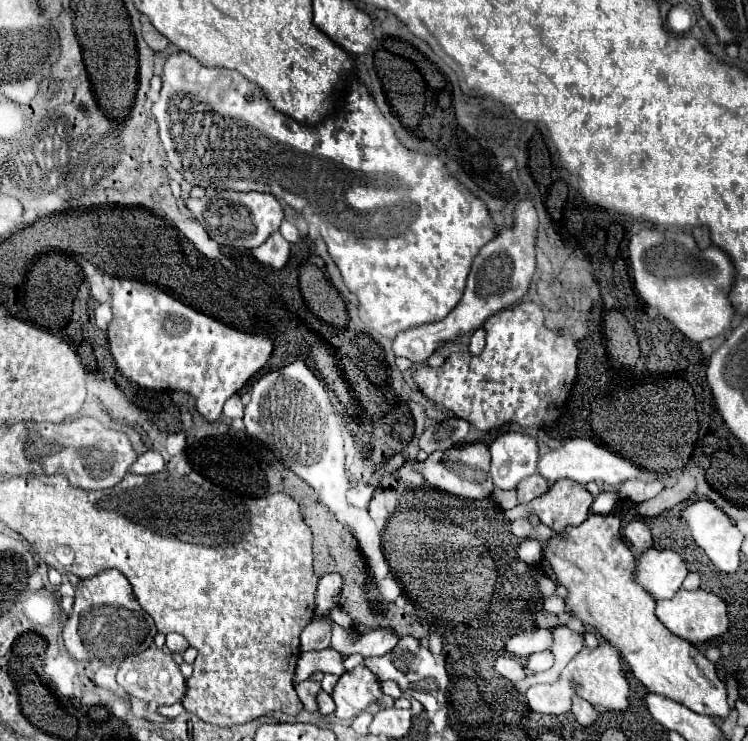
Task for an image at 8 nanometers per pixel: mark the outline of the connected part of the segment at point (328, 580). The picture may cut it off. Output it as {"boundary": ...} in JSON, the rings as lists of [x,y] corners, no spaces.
{"boundary":[[[329,573],[329,575],[323,575],[319,579],[319,585],[317,585],[317,613],[327,613],[329,609],[333,609],[339,601],[339,593],[341,593],[341,575],[337,573]]]}

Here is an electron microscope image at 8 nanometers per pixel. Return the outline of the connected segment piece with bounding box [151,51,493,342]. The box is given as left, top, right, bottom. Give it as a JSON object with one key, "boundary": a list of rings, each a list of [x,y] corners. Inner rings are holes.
{"boundary":[[[173,53],[167,57],[165,61],[165,69],[163,69],[163,89],[161,89],[161,97],[159,101],[153,105],[153,115],[159,123],[159,135],[161,135],[161,143],[163,143],[163,149],[167,153],[167,159],[169,163],[177,169],[177,171],[187,171],[193,167],[193,177],[187,177],[187,181],[191,181],[191,187],[193,185],[201,185],[201,187],[213,187],[217,191],[221,189],[233,189],[233,191],[263,191],[263,193],[271,193],[275,195],[277,199],[283,199],[287,205],[291,205],[295,211],[299,211],[301,215],[305,215],[305,209],[307,209],[307,223],[313,223],[319,227],[327,247],[329,247],[329,253],[333,257],[333,261],[337,263],[347,287],[351,289],[347,301],[344,300],[349,315],[349,319],[353,317],[359,317],[367,327],[375,329],[375,333],[381,333],[383,337],[391,339],[399,333],[399,331],[405,331],[409,327],[417,327],[417,325],[423,325],[423,323],[433,323],[433,321],[441,321],[447,317],[447,313],[459,303],[461,295],[463,295],[463,289],[465,289],[465,279],[469,275],[469,267],[471,267],[471,261],[473,257],[477,255],[477,251],[493,239],[493,219],[485,207],[485,203],[478,197],[475,197],[473,193],[469,193],[467,187],[459,183],[449,171],[447,167],[435,157],[435,155],[425,153],[413,153],[409,149],[405,149],[399,139],[395,137],[393,133],[393,127],[387,123],[387,119],[379,113],[371,93],[367,91],[367,87],[363,84],[363,81],[359,77],[351,77],[347,79],[347,85],[345,85],[345,99],[343,99],[343,107],[331,115],[331,117],[325,117],[323,121],[319,121],[317,125],[309,127],[309,125],[299,125],[297,121],[291,121],[291,117],[287,117],[285,113],[277,113],[275,109],[271,109],[267,97],[263,97],[263,91],[247,81],[243,75],[239,73],[229,73],[227,69],[213,69],[213,73],[205,75],[203,77],[203,65],[199,65],[199,61],[195,61],[195,57],[191,57],[189,53]],[[191,115],[193,115],[193,123],[195,123],[195,141],[193,141],[193,133],[191,133]]]}

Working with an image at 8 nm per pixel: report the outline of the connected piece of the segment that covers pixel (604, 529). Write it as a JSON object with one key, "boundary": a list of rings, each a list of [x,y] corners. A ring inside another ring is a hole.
{"boundary":[[[589,515],[585,523],[579,527],[565,529],[565,535],[549,539],[549,547],[545,551],[545,559],[551,563],[553,573],[561,585],[569,589],[567,611],[575,611],[579,619],[591,627],[595,627],[601,637],[605,637],[613,647],[621,651],[625,661],[631,665],[635,677],[653,693],[665,695],[681,705],[689,707],[695,713],[709,717],[727,717],[731,707],[727,705],[725,683],[719,679],[715,664],[709,661],[694,645],[673,635],[657,617],[655,617],[655,599],[635,583],[635,557],[621,537],[621,521],[615,515]]]}

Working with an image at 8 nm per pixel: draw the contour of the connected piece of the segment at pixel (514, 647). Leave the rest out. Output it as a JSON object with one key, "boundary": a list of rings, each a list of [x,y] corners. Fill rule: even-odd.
{"boundary":[[[537,628],[527,633],[513,635],[507,641],[507,651],[519,657],[527,657],[537,651],[545,651],[551,647],[551,629]]]}

